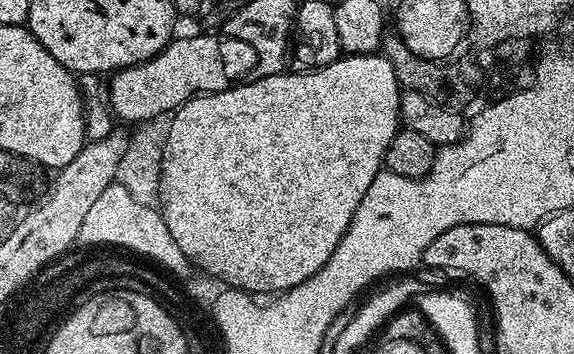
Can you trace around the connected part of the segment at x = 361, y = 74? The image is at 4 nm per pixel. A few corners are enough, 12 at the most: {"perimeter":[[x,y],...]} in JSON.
{"perimeter":[[383,53],[197,94],[159,205],[207,277],[294,288],[401,129]]}

